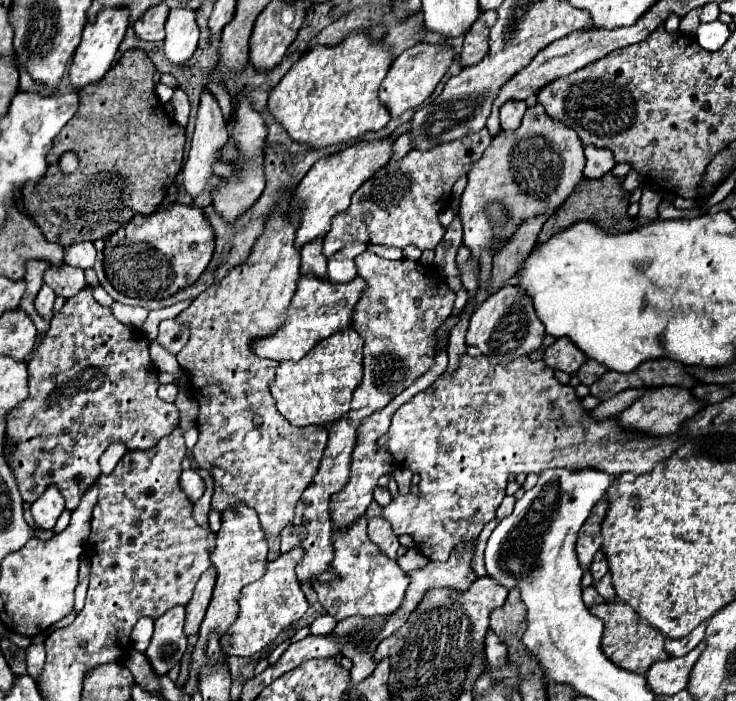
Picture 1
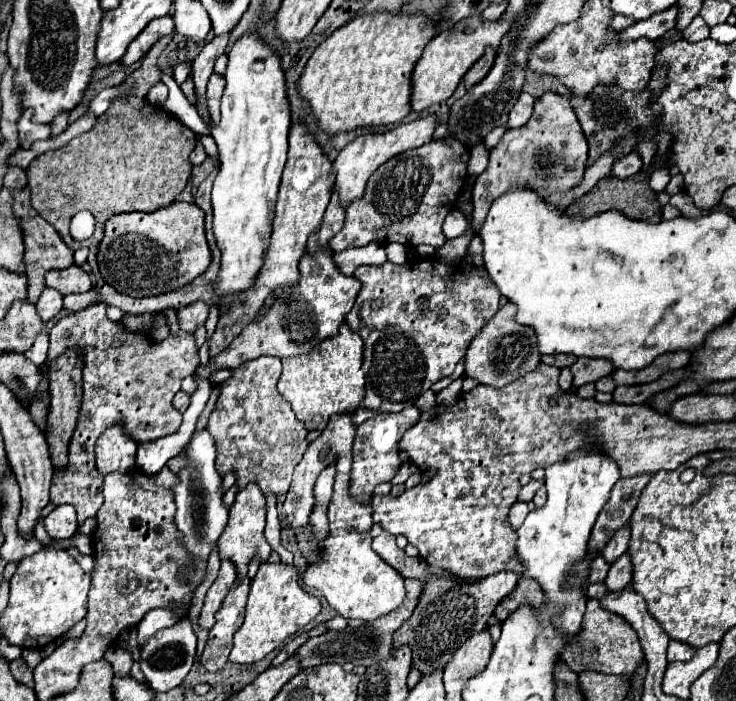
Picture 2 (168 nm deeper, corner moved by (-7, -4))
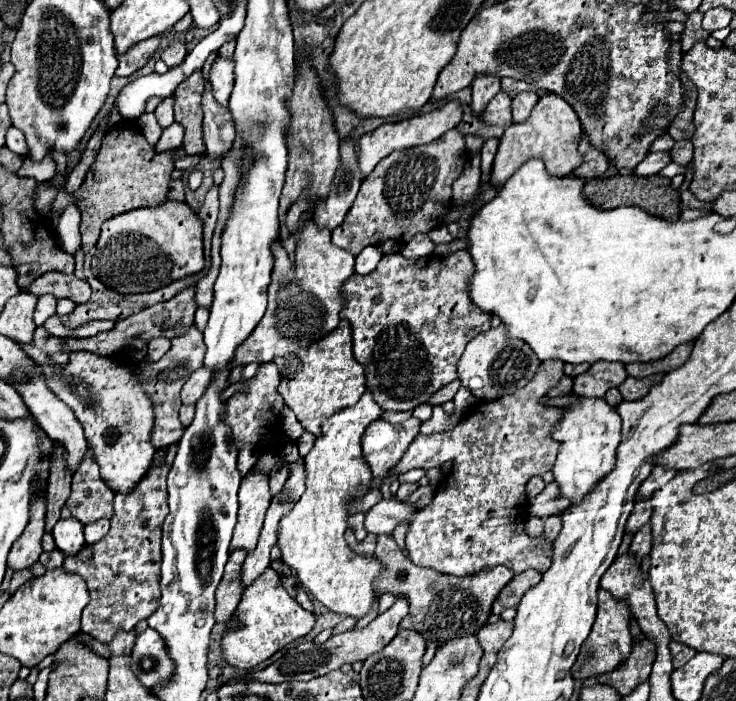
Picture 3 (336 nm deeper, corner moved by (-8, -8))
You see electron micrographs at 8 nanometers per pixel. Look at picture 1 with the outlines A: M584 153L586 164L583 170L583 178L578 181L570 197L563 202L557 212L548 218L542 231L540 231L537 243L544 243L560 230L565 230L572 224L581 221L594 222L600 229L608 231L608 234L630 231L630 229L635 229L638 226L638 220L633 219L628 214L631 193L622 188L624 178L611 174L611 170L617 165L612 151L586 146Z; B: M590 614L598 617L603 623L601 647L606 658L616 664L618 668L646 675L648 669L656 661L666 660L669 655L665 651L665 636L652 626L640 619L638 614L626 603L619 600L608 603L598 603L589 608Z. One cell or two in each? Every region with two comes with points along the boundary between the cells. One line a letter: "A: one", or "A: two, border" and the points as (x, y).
A: two, border (610, 173), (608, 172), (597, 178), (583, 177)
B: one

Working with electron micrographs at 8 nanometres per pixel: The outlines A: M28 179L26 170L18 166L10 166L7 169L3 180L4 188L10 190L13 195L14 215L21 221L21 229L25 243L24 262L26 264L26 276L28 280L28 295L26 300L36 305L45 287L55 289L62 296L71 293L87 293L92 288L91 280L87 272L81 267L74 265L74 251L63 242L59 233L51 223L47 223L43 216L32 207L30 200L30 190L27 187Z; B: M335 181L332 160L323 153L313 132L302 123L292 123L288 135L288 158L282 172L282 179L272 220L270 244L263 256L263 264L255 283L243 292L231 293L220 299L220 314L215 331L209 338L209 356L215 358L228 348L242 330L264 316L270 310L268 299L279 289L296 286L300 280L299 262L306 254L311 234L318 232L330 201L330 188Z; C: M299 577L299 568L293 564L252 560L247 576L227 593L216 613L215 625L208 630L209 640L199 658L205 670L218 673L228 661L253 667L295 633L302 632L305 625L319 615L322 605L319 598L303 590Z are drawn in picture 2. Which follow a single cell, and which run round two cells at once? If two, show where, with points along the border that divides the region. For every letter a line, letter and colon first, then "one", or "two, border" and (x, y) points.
A: two, border (73, 265), (48, 271), (44, 275), (44, 284), (46, 286)
B: one
C: two, border (260, 563), (249, 583), (244, 616), (242, 623), (232, 635), (228, 660)

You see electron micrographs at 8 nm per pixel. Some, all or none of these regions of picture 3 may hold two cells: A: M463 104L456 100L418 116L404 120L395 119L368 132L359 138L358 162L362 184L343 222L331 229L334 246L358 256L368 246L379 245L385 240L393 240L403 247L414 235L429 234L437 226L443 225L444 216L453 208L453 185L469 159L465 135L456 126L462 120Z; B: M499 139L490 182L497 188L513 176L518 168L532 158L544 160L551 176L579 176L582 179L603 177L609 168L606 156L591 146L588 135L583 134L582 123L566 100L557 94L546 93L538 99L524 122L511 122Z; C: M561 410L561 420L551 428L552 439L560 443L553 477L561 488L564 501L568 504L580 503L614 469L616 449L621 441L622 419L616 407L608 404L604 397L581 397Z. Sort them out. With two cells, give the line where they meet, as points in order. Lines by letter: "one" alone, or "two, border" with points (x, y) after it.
A: two, border (455, 129), (449, 129), (427, 143), (413, 145), (388, 153), (363, 179)
B: two, border (583, 134), (577, 147), (582, 159), (572, 171), (573, 174)
C: one

